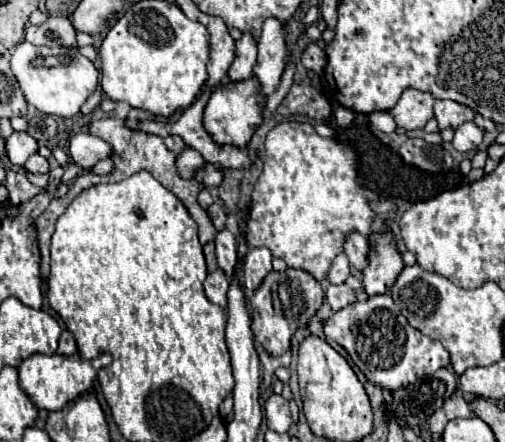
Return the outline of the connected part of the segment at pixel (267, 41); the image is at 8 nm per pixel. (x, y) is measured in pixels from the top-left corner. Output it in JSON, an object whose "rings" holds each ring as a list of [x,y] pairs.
{"rings":[[[268,18],[258,40],[258,62],[254,66],[254,76],[262,86],[264,98],[276,92],[286,66],[286,58],[288,50],[284,42],[284,24],[276,18]]]}

